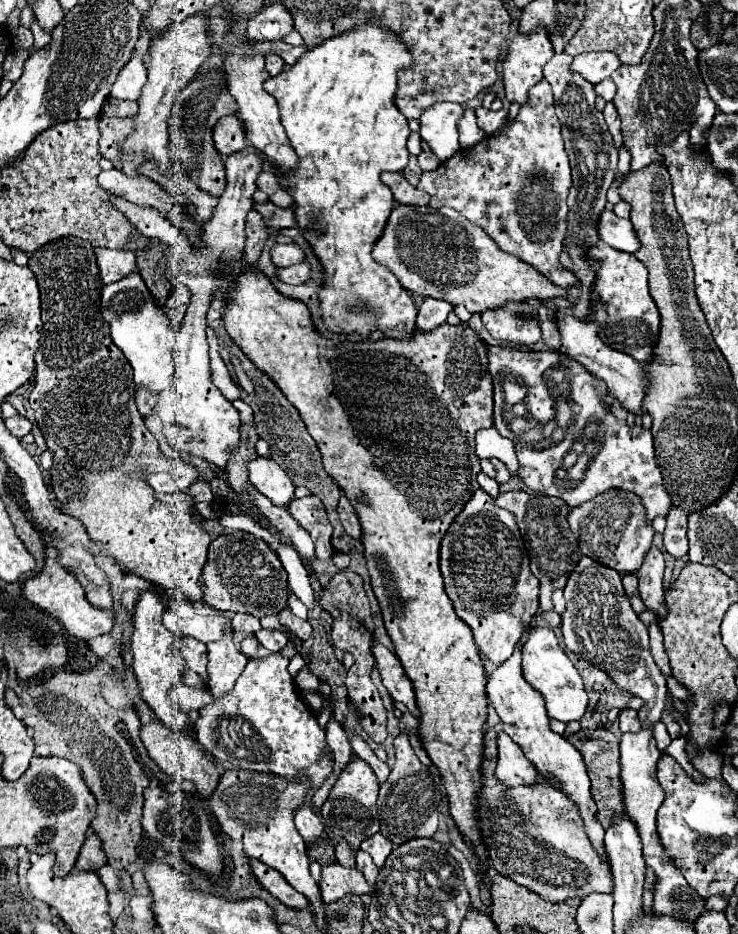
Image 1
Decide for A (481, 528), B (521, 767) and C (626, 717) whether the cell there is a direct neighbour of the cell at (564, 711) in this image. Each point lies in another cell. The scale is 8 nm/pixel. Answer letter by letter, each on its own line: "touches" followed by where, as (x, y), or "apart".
A: touches (525, 633)
B: apart
C: apart

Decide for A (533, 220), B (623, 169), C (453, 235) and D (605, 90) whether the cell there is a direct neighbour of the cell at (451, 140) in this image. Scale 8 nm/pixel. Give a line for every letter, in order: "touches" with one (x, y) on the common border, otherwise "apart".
A: touches (450, 156)
B: apart
C: apart
D: apart

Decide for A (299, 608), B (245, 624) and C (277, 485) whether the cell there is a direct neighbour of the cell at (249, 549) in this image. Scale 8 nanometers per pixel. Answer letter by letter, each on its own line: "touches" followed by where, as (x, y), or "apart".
A: touches (287, 599)
B: touches (247, 613)
C: apart

